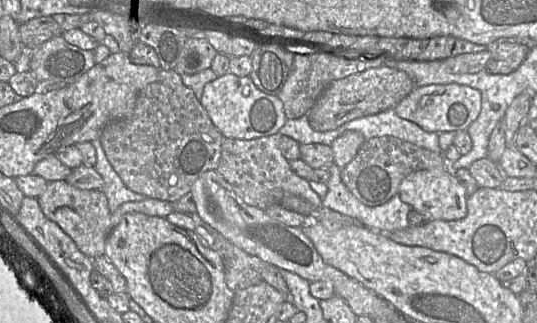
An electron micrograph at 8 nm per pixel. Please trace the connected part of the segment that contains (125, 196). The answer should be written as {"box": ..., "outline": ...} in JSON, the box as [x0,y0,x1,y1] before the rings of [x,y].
{"box":[91,140,146,213],"outline":[[[94,140],[91,143],[95,147],[97,156],[94,168],[104,180],[101,191],[108,199],[110,212],[113,213],[120,205],[126,202],[138,202],[146,199],[144,195],[133,192],[123,183],[120,176],[109,163],[100,140]]]}

